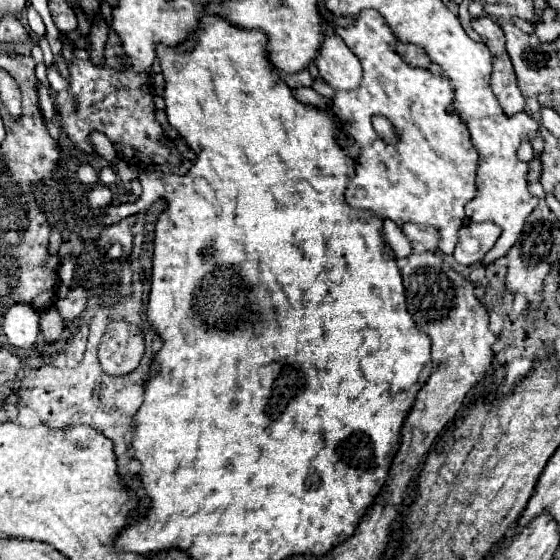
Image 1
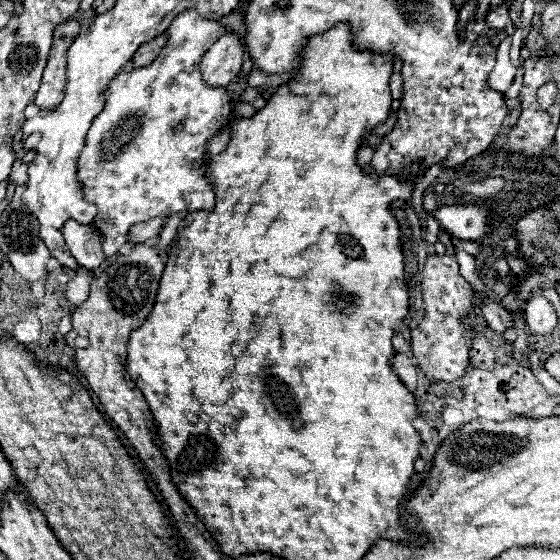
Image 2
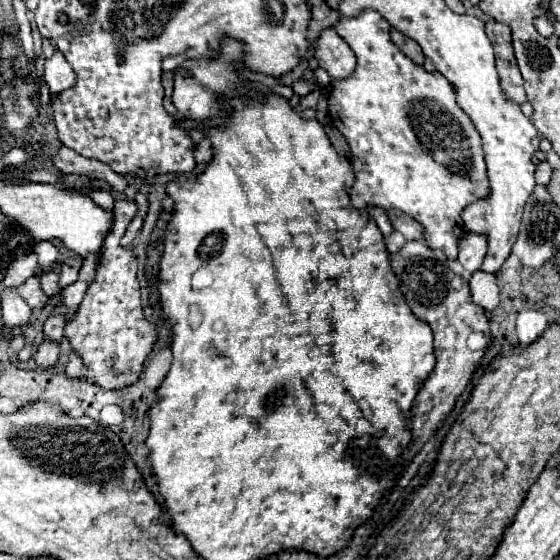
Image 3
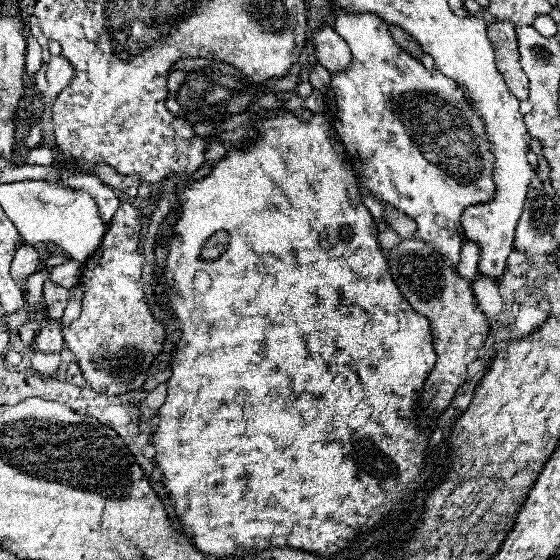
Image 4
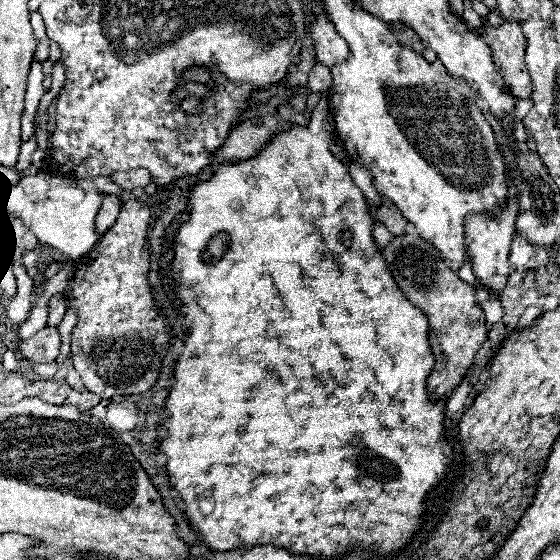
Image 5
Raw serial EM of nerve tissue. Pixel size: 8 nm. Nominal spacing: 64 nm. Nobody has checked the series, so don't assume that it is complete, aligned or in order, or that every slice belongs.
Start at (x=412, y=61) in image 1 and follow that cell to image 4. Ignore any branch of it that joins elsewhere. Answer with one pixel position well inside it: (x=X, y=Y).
(x=404, y=41)

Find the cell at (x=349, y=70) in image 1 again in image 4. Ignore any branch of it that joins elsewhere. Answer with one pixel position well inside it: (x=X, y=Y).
(x=332, y=52)

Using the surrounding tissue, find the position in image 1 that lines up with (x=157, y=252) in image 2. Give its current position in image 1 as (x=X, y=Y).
(x=402, y=252)

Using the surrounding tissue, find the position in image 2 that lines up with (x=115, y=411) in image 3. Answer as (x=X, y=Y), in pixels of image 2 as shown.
(x=444, y=411)

